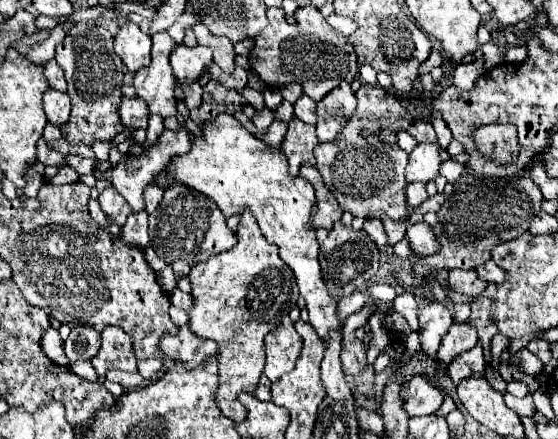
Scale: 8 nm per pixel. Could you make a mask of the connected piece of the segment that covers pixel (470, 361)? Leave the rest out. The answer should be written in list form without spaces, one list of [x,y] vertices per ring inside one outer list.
[[[478,342],[476,348],[464,352],[462,356],[458,356],[458,360],[454,360],[450,366],[448,366],[448,374],[450,378],[458,384],[460,378],[468,378],[470,374],[482,374],[484,376],[484,370],[486,370],[486,360],[484,360],[484,352],[482,352],[482,344]]]

